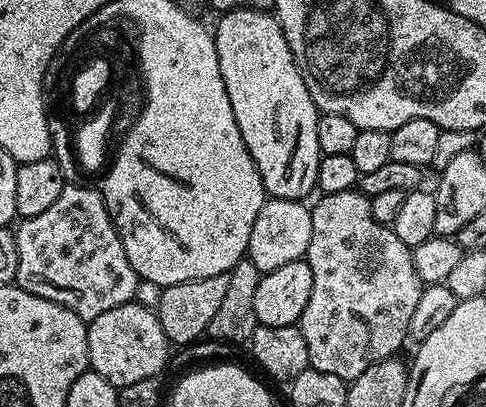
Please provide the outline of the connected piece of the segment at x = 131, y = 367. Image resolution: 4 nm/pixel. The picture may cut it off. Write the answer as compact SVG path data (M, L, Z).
M137 303L112 307L112 311L96 315L96 319L87 324L86 334L90 369L118 389L140 383L140 379L158 377L172 352L170 340L164 335L164 327L160 327L157 312Z

